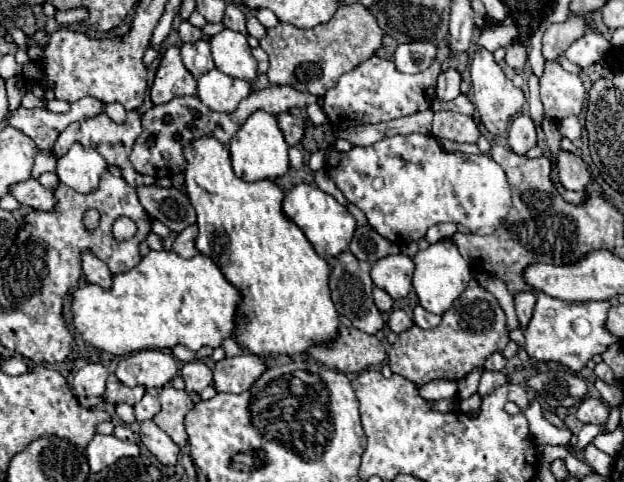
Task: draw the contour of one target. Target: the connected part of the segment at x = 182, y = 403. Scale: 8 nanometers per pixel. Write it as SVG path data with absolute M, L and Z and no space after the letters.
M171 384L159 390L161 410L153 418L153 422L167 432L177 446L187 446L187 432L183 426L185 414L193 408L193 402L185 390L175 390Z

